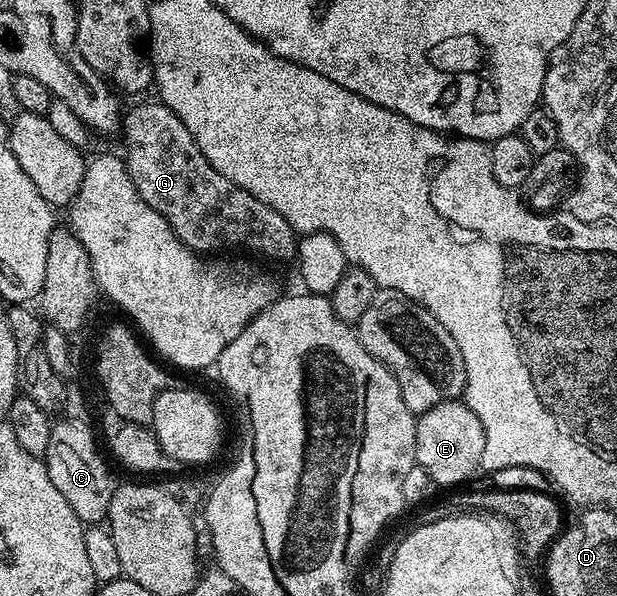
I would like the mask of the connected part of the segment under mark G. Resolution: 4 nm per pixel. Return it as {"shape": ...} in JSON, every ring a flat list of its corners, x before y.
{"shape":[[152,100,135,106,121,118,121,139,127,145,125,161,141,200,149,204,173,228,190,250,200,256,210,250,248,250,259,258,287,262,296,257,297,235,269,204,261,204,233,180,225,180,217,168,205,160,197,140,164,102]]}

